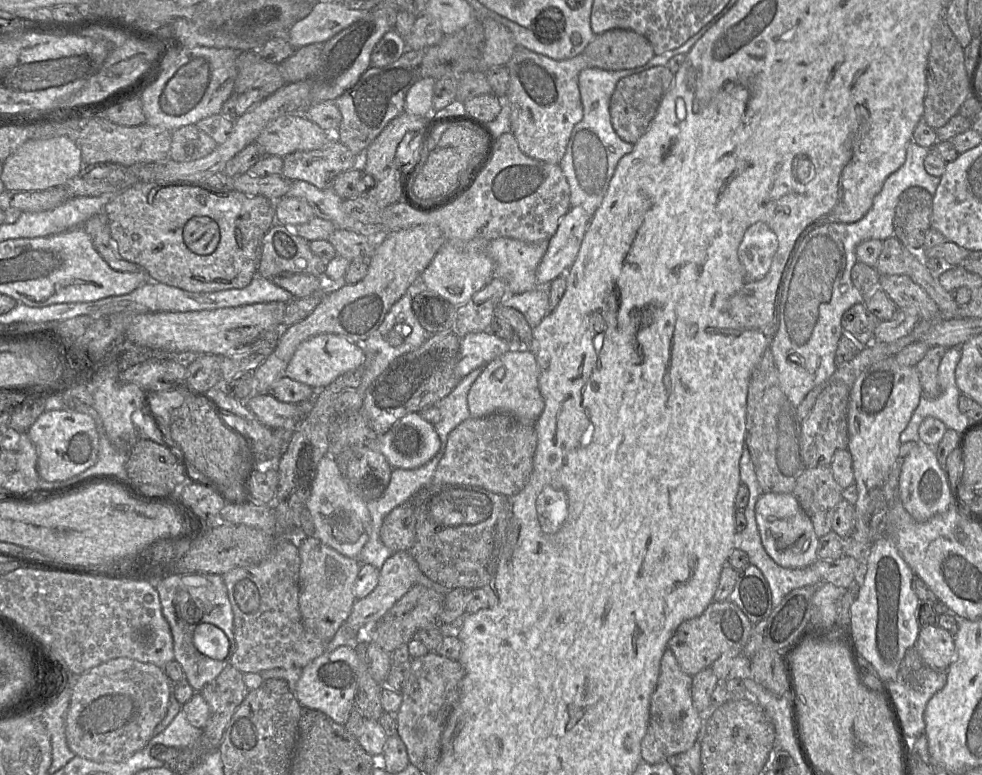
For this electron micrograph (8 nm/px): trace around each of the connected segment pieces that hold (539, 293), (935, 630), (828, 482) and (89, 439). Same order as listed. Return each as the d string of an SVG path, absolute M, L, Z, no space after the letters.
M549 285L537 286L534 290L521 294L506 293L499 304L520 311L534 329L550 311Z
M937 624L921 627L914 647L924 664L934 670L947 670L955 657L954 636Z
M829 466L806 468L796 480L792 494L811 519L818 538L832 529L836 507L843 499L841 491Z
M54 410L44 411L27 431L37 451L37 472L48 482L64 481L92 467L98 457L99 433L88 414Z

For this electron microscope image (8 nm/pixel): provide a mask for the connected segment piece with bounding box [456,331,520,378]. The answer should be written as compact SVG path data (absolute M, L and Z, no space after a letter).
M491 331L461 335L460 355L456 373L463 378L471 371L484 367L498 356L520 347L520 342L505 341Z

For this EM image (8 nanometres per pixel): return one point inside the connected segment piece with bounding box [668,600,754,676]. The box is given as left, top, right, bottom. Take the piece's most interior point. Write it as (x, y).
(698, 642)

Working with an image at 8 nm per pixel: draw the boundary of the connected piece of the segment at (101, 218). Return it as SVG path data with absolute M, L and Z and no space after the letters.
M104 212L90 217L81 226L89 234L95 249L112 269L121 272L140 270L136 264L123 259L119 254Z

